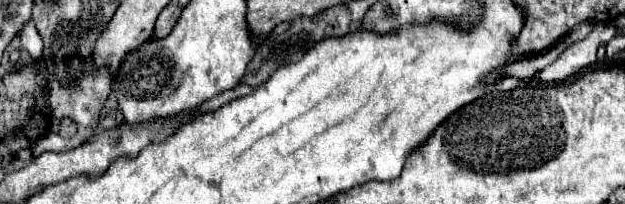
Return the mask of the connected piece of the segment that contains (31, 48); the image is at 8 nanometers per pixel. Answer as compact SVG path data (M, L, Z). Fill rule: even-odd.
M32 20L24 22L24 28L20 28L20 34L18 34L18 42L20 42L20 48L26 50L34 60L38 60L43 53L43 40L34 26Z

